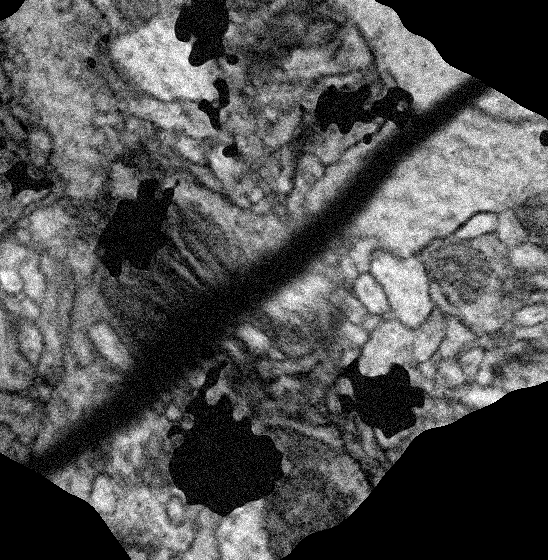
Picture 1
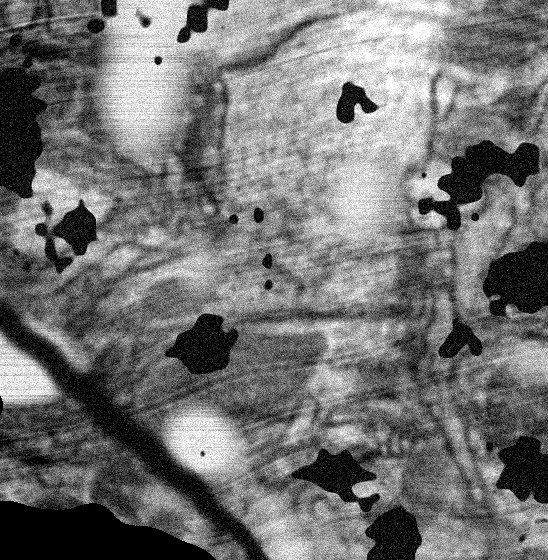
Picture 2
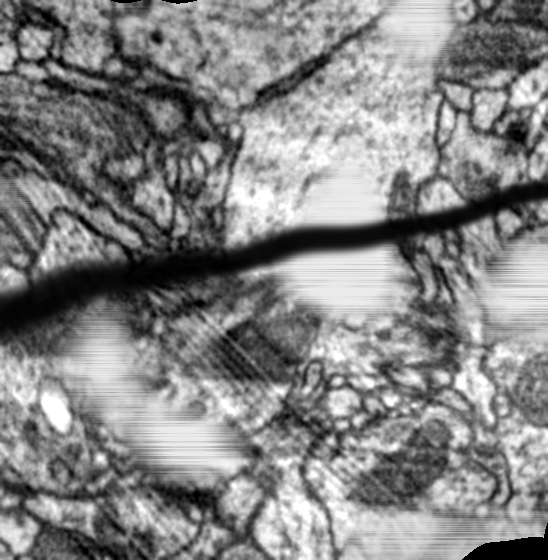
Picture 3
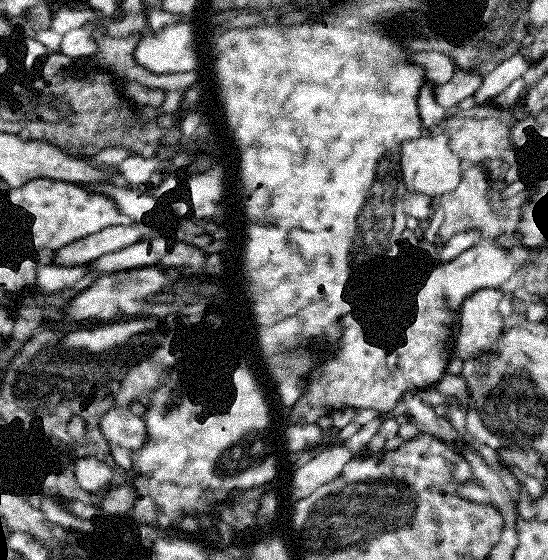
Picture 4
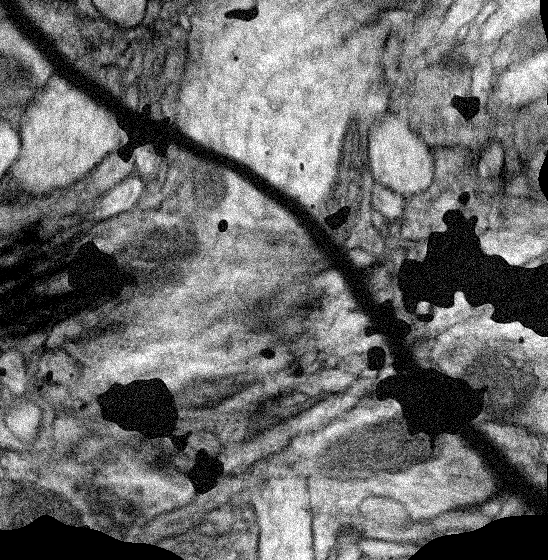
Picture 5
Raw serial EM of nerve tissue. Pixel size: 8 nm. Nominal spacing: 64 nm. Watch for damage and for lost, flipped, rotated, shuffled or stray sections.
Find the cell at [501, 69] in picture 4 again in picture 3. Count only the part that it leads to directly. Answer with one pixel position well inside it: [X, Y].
[531, 86]

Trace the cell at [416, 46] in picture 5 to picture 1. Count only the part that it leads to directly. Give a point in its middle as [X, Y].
[528, 258]

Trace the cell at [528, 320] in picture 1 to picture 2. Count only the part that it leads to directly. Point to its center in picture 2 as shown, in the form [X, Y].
[547, 125]

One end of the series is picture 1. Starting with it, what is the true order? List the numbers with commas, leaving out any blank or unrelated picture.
1, 2, 3, 5, 4

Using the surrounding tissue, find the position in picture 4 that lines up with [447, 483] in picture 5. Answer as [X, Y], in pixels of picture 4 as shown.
[416, 554]

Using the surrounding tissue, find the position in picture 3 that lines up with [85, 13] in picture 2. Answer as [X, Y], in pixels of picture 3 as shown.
[98, 45]

